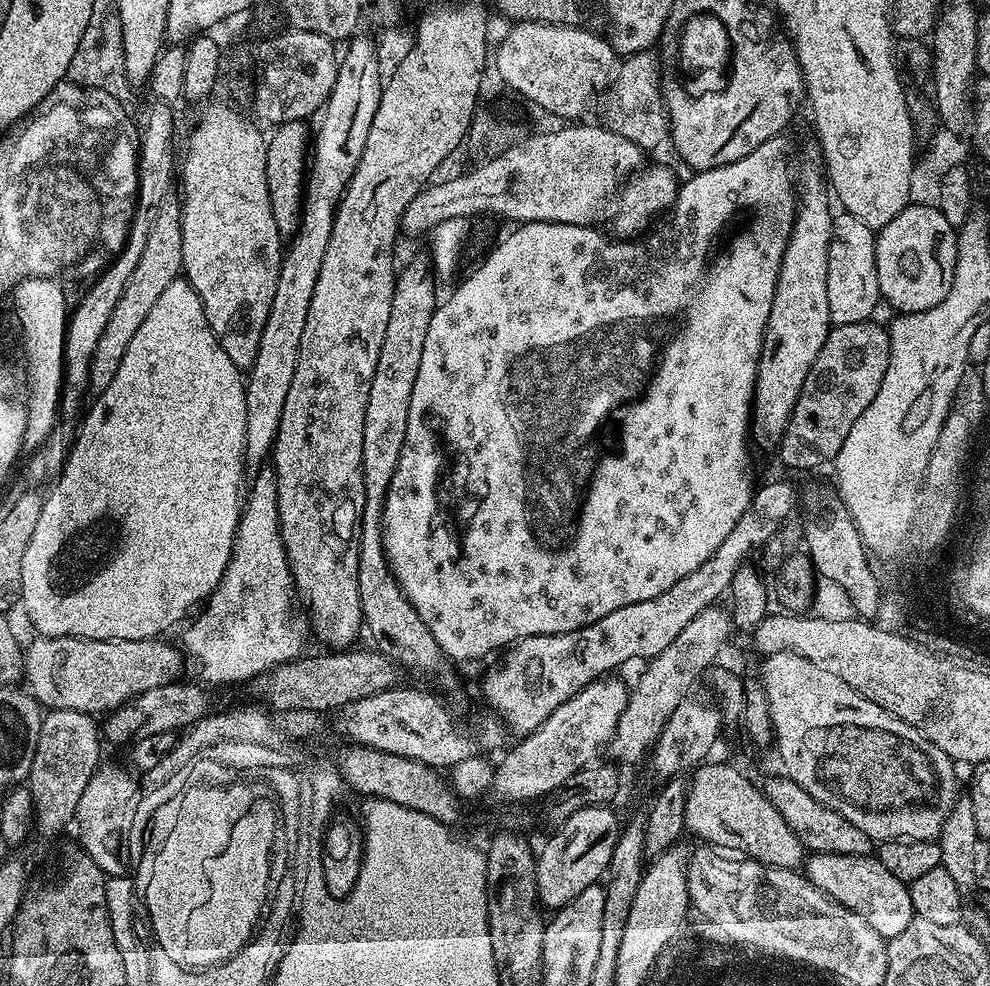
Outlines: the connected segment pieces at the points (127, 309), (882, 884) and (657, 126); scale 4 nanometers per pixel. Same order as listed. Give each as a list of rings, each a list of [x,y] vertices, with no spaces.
[[[170,191],[159,203],[154,222],[150,225],[150,232],[146,239],[146,248],[135,266],[133,274],[126,282],[118,298],[117,305],[113,308],[110,320],[102,331],[102,336],[95,347],[93,357],[90,358],[88,392],[98,394],[110,386],[110,378],[118,374],[118,366],[122,362],[122,354],[126,354],[126,346],[130,346],[130,338],[138,331],[138,326],[146,322],[146,314],[154,307],[154,302],[174,282],[182,272],[182,218],[180,217],[181,197],[175,191]]]
[[[814,852],[807,857],[806,875],[808,881],[818,890],[825,892],[834,902],[846,906],[846,910],[854,910],[862,918],[866,918],[869,926],[874,926],[885,941],[894,939],[914,918],[908,884],[894,878],[886,866],[875,855],[851,856],[850,854],[834,854],[833,852]]]
[[[649,50],[623,57],[619,65],[620,73],[618,68],[602,96],[603,127],[609,128],[611,132],[622,134],[622,138],[634,142],[641,150],[656,148],[663,140],[665,143],[670,136],[668,107],[664,104],[664,91],[660,89],[662,68],[659,63],[656,65],[656,54],[655,51]]]

